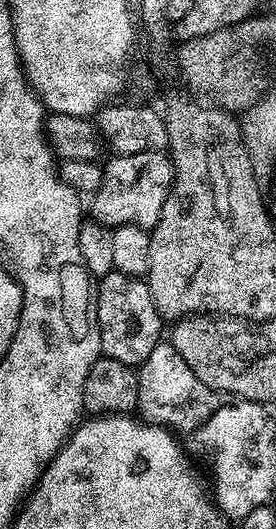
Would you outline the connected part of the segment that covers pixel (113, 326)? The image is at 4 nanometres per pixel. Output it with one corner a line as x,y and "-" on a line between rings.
114,269
97,283
96,305
100,344
105,357
137,368
144,360
148,360
152,348
156,348
156,344
163,341
164,319
152,300
149,281
121,274

